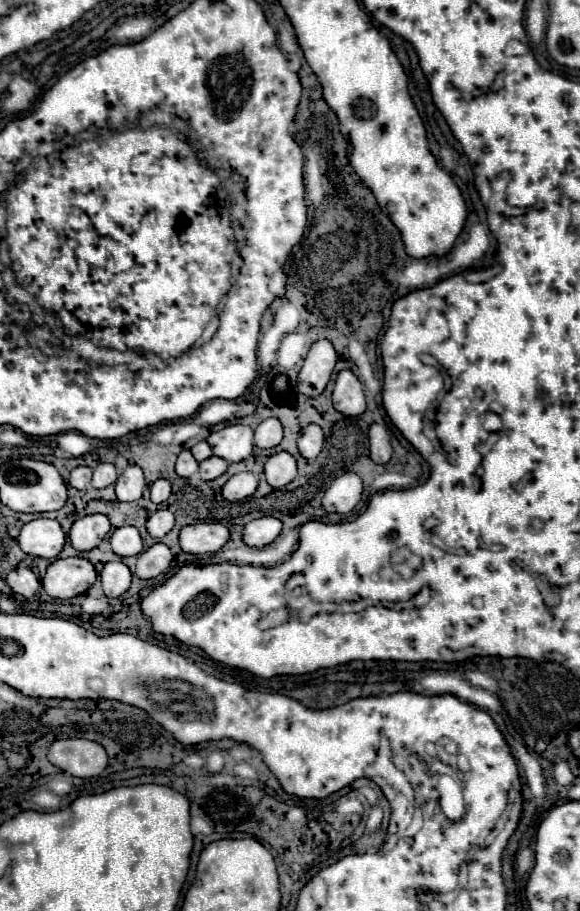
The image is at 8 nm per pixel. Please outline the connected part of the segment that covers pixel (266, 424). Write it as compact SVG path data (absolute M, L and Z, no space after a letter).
M275 417L261 421L255 429L255 445L259 449L277 447L281 443L281 439L283 439L283 427L281 427L279 419L275 419Z

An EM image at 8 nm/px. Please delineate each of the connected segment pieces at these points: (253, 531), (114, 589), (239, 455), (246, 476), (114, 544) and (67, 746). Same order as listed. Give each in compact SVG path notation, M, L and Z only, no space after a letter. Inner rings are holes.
M261 517L245 525L243 529L243 541L249 547L265 547L275 541L275 537L281 533L281 521L275 517Z
M121 561L105 563L101 571L101 585L107 597L119 597L131 587L131 571Z
M229 425L207 437L213 455L225 461L243 461L253 451L253 429L247 425Z
M237 473L233 475L223 487L221 487L221 495L227 499L227 501L243 501L247 497L251 497L257 489L257 475L253 473Z
M119 527L119 529L115 529L109 543L111 543L111 549L119 557L139 555L143 551L143 543L141 543L139 531L135 527Z
M89 739L55 741L47 753L49 761L73 777L97 777L107 767L105 749Z

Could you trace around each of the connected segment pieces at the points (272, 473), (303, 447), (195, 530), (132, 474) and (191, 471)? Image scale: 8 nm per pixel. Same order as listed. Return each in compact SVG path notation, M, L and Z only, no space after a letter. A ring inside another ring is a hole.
M285 451L271 455L265 463L265 479L273 489L285 487L289 481L295 479L295 475L297 475L297 463Z
M307 425L297 439L297 447L305 459L315 459L323 449L323 441L325 441L325 437L323 437L321 427L319 425Z
M221 523L185 525L179 533L179 543L185 553L215 553L229 541L229 531Z
M129 465L115 481L115 495L119 501L137 501L141 499L145 485L147 483L145 483L141 467Z
M181 451L175 463L175 473L179 477L191 477L199 471L199 463L195 461L195 457L191 455L191 451Z

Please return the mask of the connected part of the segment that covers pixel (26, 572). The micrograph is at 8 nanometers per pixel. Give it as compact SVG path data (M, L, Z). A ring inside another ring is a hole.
M19 565L19 567L15 567L9 575L7 575L7 585L15 591L15 593L19 593L19 595L23 595L23 597L33 597L35 595L35 591L41 587L41 581L35 577L35 573L29 569L29 567L25 567L25 565Z

